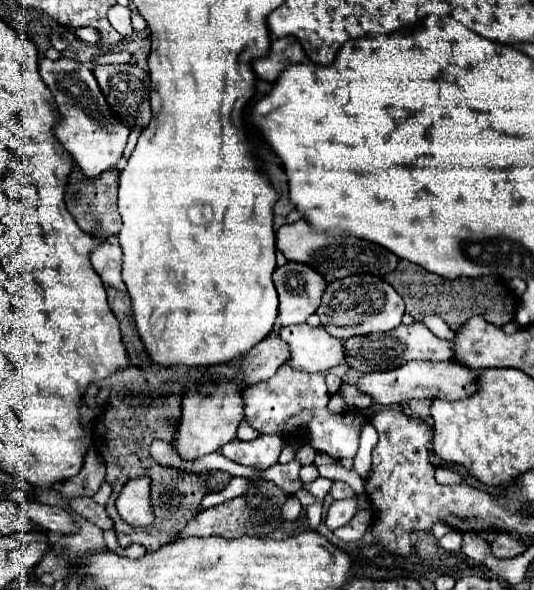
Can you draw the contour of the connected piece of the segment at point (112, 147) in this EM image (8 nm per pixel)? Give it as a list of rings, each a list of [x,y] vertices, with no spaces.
[[[44,58],[40,62],[40,76],[44,84],[50,88],[56,106],[64,118],[62,124],[56,126],[54,134],[58,142],[74,158],[78,170],[86,178],[98,178],[102,172],[118,168],[124,154],[124,146],[128,142],[130,128],[122,126],[122,122],[114,116],[90,68],[70,58],[58,58],[58,60]]]

